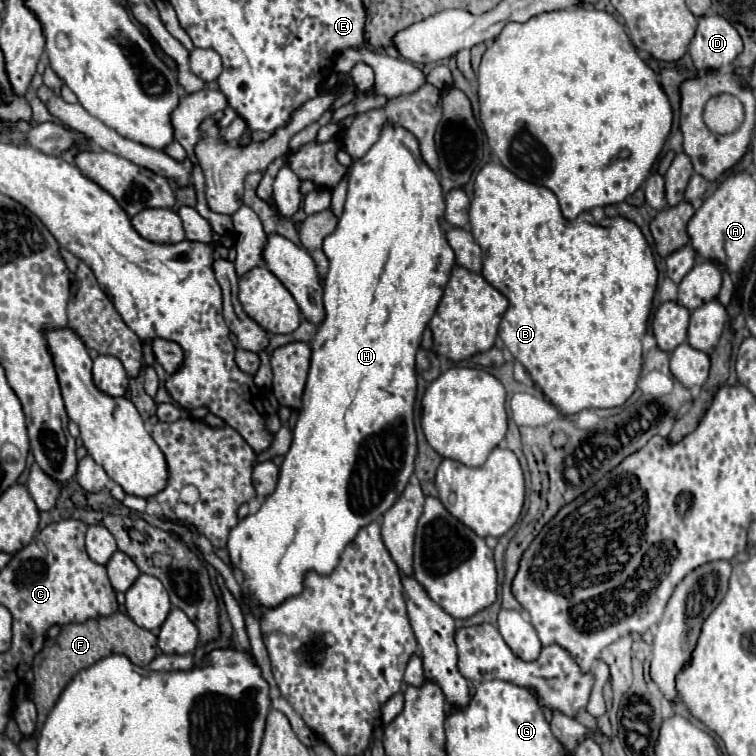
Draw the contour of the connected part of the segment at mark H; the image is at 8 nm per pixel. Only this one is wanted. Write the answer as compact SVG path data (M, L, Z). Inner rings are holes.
M390 122L384 124L378 142L360 158L354 162L352 166L352 174L350 174L350 182L348 182L348 196L346 196L346 204L344 204L344 212L338 220L336 230L324 240L324 254L330 260L330 270L328 276L324 280L324 310L326 310L326 320L320 322L316 334L314 334L314 342L312 342L312 362L310 362L310 374L308 374L308 382L306 382L306 390L304 390L304 402L302 402L302 410L294 428L294 440L292 446L288 450L288 454L284 456L284 462L280 466L280 478L278 478L278 486L274 490L272 496L266 498L266 502L262 504L262 508L256 514L246 516L244 520L240 520L228 536L228 552L230 552L230 560L232 566L238 566L244 572L244 584L248 588L248 600L250 606L256 608L258 604L262 606L278 606L280 602L284 602L290 596L296 596L302 592L302 580L304 574L308 570L314 570L318 574L330 574L336 564L338 558L342 554L342 550L346 548L346 544L356 536L356 532L378 520L392 504L394 500L402 494L402 490L406 488L412 472L414 472L414 460L418 454L416 448L416 432L414 432L414 400L416 400L416 366L414 366L414 356L416 350L420 348L420 340L422 340L422 332L428 326L440 298L442 298L442 290L448 282L450 270L454 266L454 250L448 246L446 240L446 220L444 220L444 192L440 186L440 180L436 176L436 172L424 162L422 154L420 154L420 146L418 146L418 138L410 132L404 130L402 126L394 126Z

